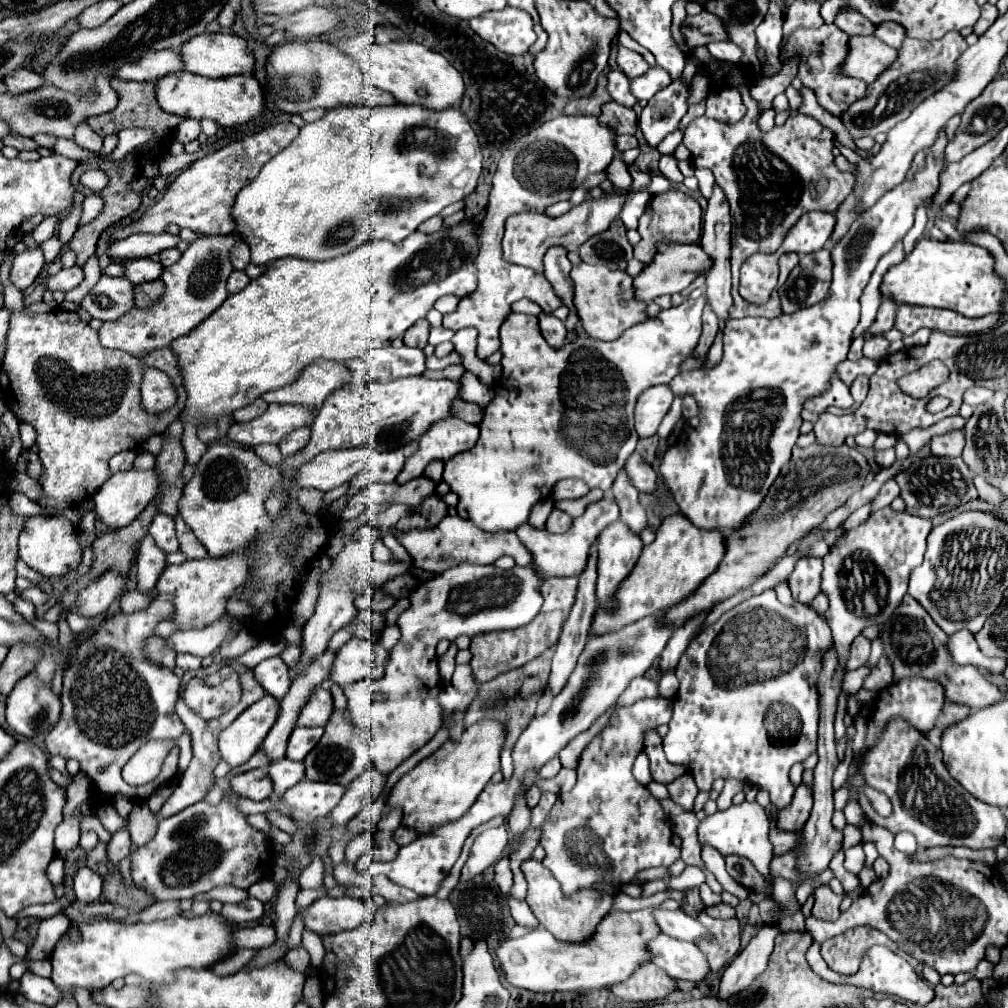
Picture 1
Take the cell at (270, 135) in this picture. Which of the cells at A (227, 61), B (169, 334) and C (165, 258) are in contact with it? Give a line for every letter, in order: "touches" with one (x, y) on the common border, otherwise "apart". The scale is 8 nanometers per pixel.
A: apart
B: touches (218, 234)
C: apart

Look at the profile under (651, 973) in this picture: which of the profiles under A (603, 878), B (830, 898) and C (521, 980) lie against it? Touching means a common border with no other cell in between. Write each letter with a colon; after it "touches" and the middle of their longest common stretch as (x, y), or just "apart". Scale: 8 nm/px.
A: apart
B: apart
C: touches (630, 974)

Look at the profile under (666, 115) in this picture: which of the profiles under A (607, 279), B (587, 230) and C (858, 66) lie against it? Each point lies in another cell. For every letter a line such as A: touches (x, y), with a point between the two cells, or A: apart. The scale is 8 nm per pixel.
A: apart
B: apart
C: apart

